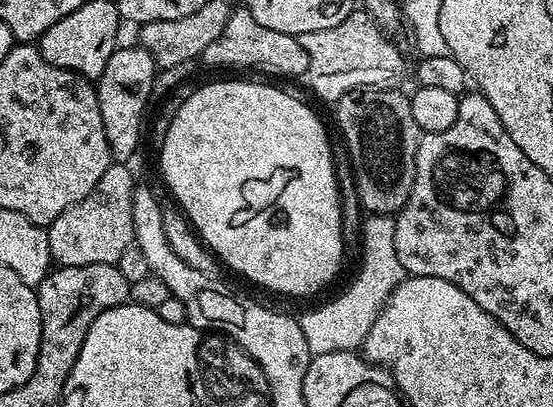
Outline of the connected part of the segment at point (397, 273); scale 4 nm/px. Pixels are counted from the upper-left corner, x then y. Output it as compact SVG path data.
M368 214L366 218L363 223L363 264L355 280L336 299L298 316L301 333L305 333L305 345L309 345L312 356L362 348L363 338L369 333L379 311L387 304L395 287L405 278L401 261L397 261L397 249L393 249L394 218L373 214Z

